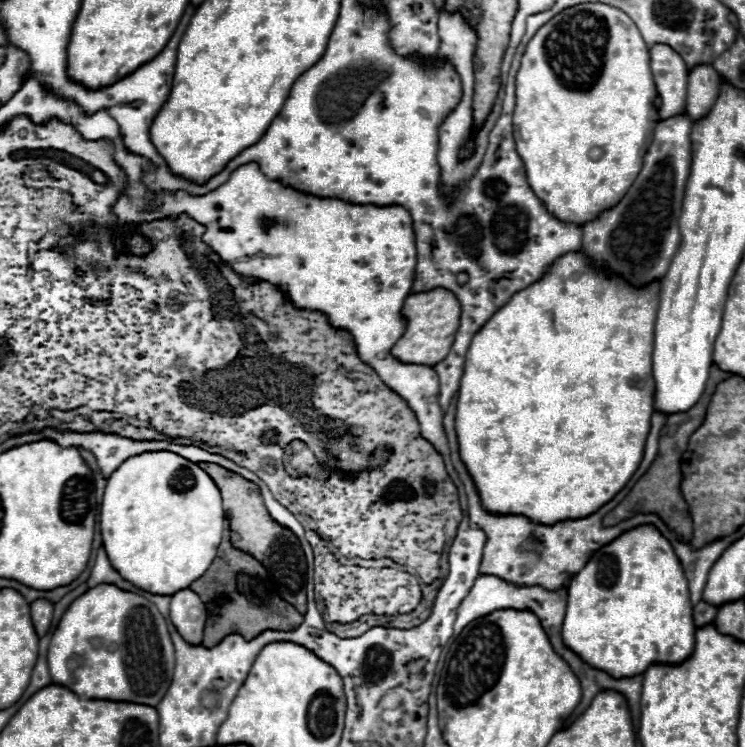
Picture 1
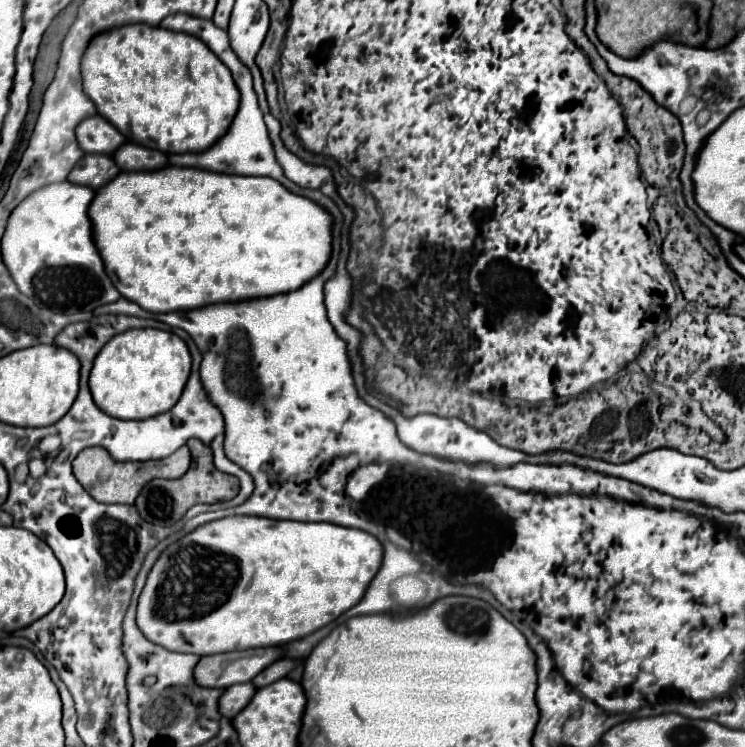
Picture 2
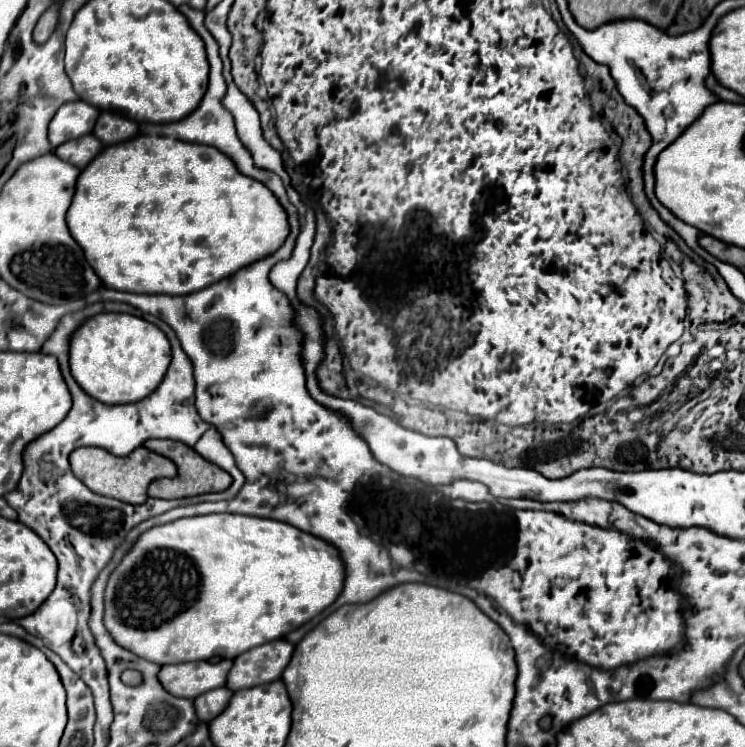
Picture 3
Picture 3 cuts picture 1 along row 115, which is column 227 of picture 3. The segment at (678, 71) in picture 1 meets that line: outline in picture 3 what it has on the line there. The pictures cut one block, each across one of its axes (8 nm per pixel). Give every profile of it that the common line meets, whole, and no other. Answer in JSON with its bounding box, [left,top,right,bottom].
[160,660,234,698]

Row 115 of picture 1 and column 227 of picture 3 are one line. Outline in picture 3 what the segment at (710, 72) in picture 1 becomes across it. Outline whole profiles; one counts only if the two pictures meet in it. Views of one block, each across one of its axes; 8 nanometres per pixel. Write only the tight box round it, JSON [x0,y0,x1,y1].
[194,688,232,722]

